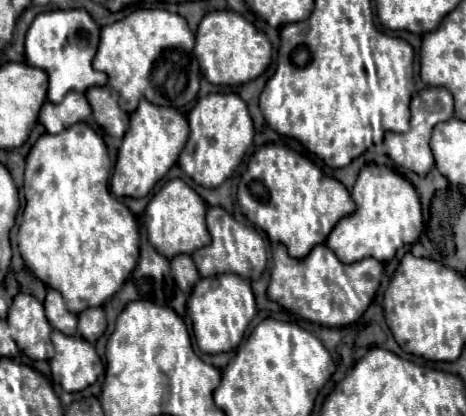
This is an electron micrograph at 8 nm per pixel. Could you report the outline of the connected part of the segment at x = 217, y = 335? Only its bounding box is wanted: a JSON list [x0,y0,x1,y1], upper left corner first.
[188,275,256,355]

